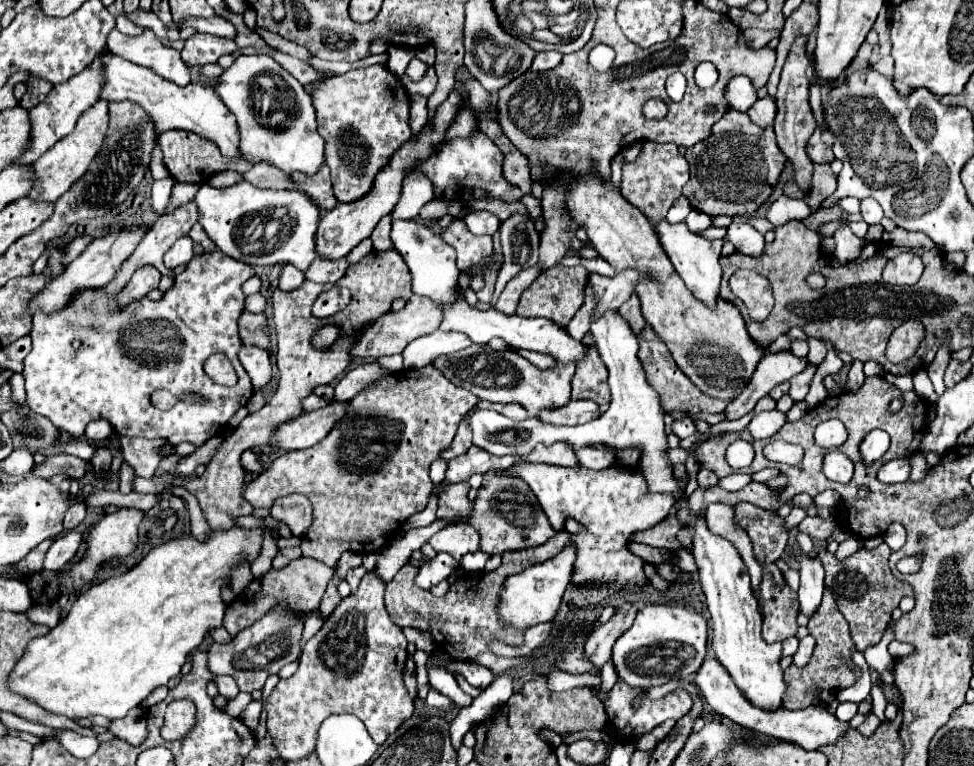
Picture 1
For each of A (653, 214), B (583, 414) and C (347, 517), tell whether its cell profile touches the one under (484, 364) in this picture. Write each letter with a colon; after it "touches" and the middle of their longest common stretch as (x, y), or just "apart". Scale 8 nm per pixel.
A: apart
B: touches (554, 409)
C: touches (453, 384)

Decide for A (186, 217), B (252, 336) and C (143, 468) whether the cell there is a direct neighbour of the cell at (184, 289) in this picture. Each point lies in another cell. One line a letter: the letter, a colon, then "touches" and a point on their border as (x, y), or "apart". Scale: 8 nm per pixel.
A: touches (109, 293)
B: touches (238, 328)
C: touches (144, 438)

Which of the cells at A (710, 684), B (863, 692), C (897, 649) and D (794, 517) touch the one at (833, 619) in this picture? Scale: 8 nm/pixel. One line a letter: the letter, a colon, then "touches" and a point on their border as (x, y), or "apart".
A: touches (803, 708)
B: touches (846, 687)
C: apart
D: apart

